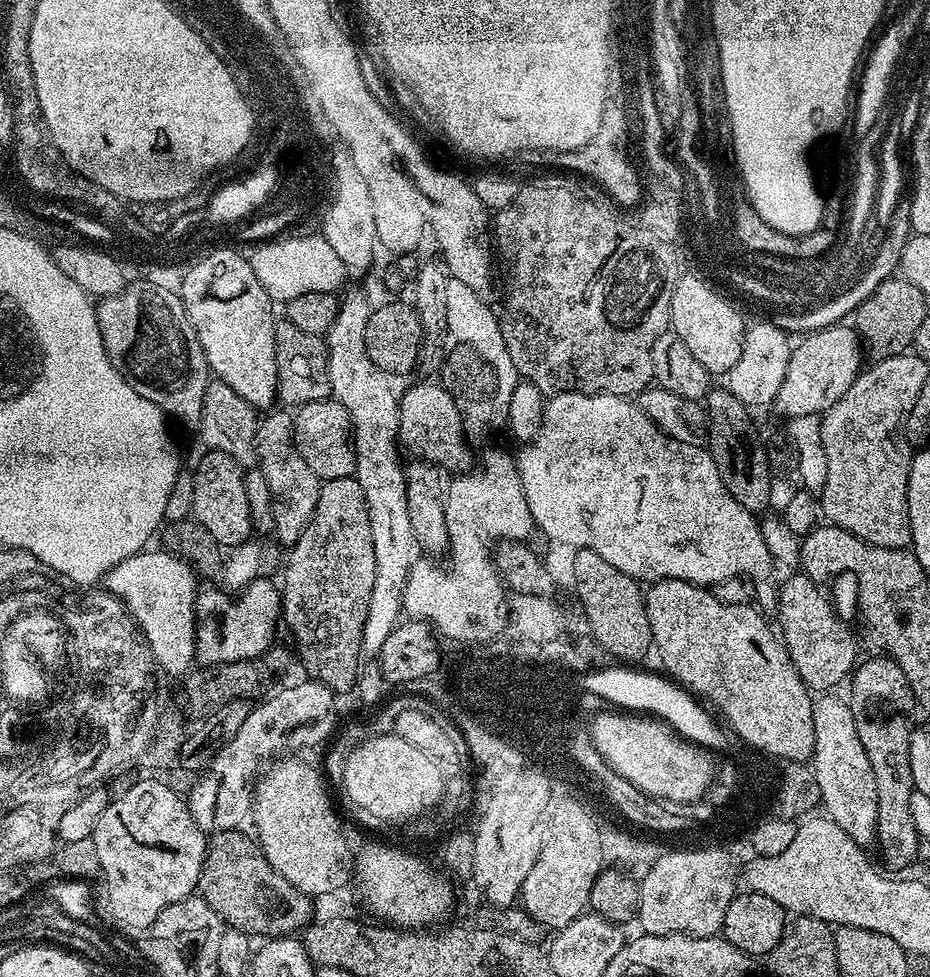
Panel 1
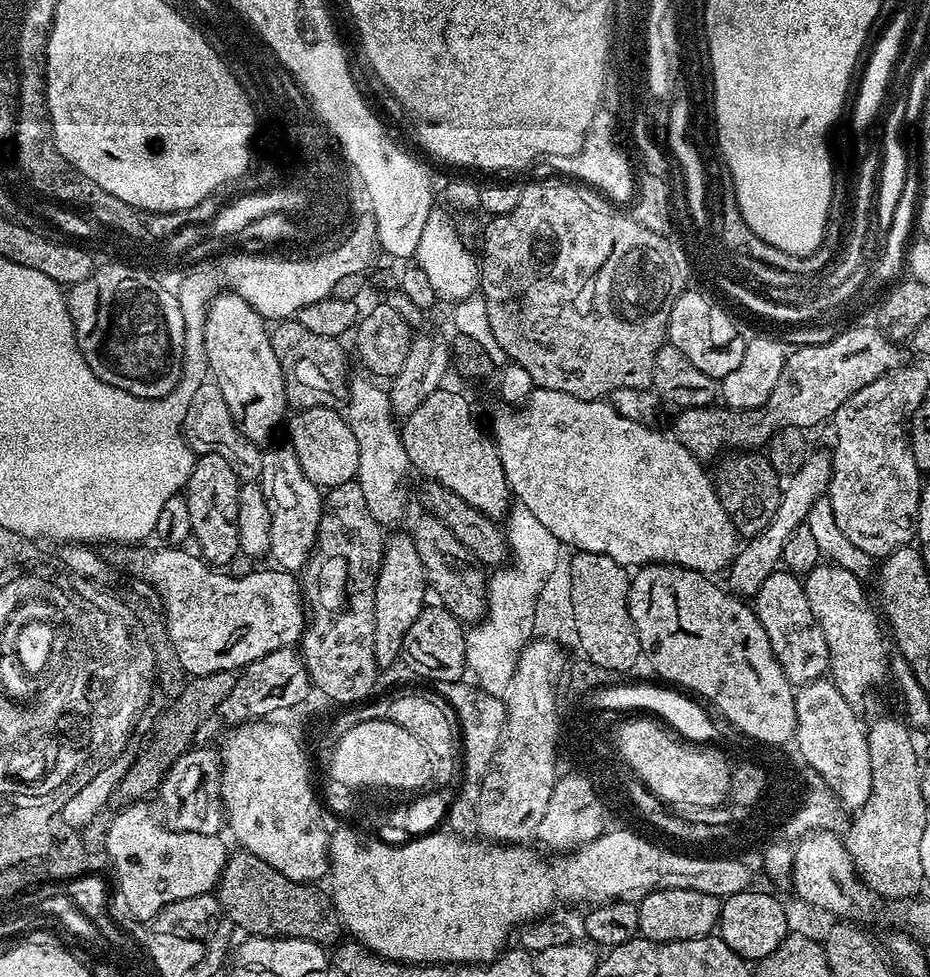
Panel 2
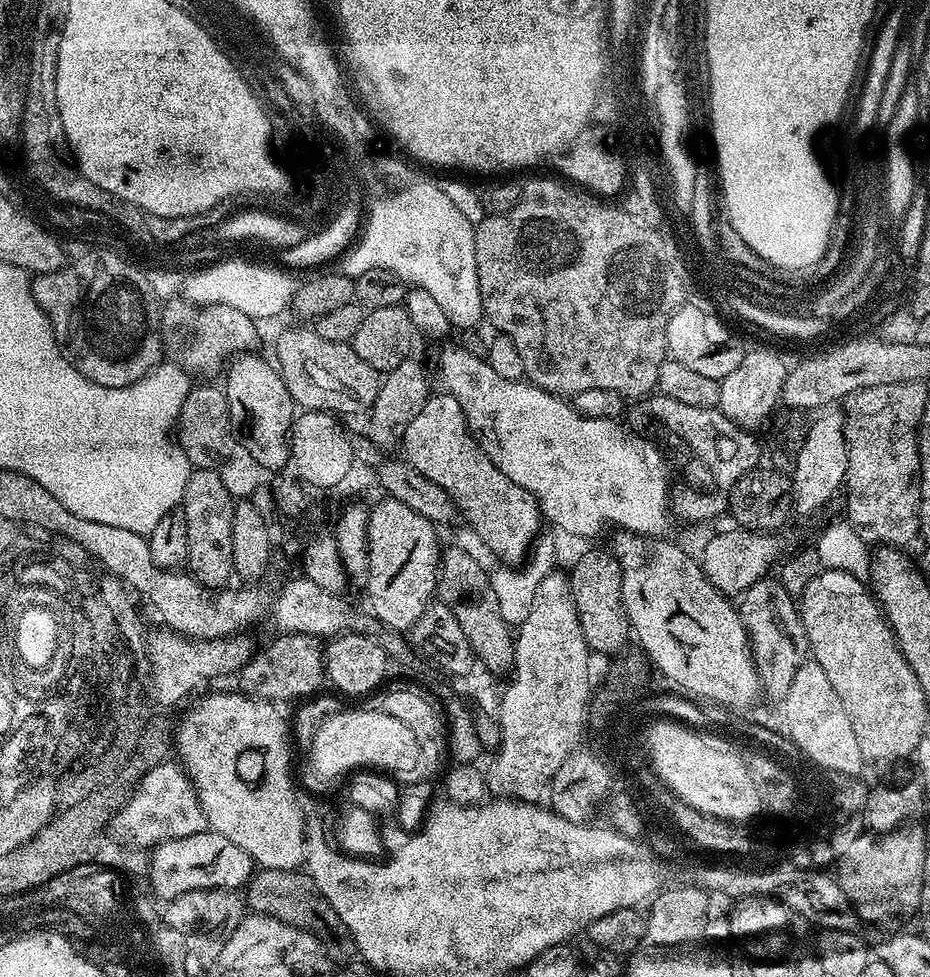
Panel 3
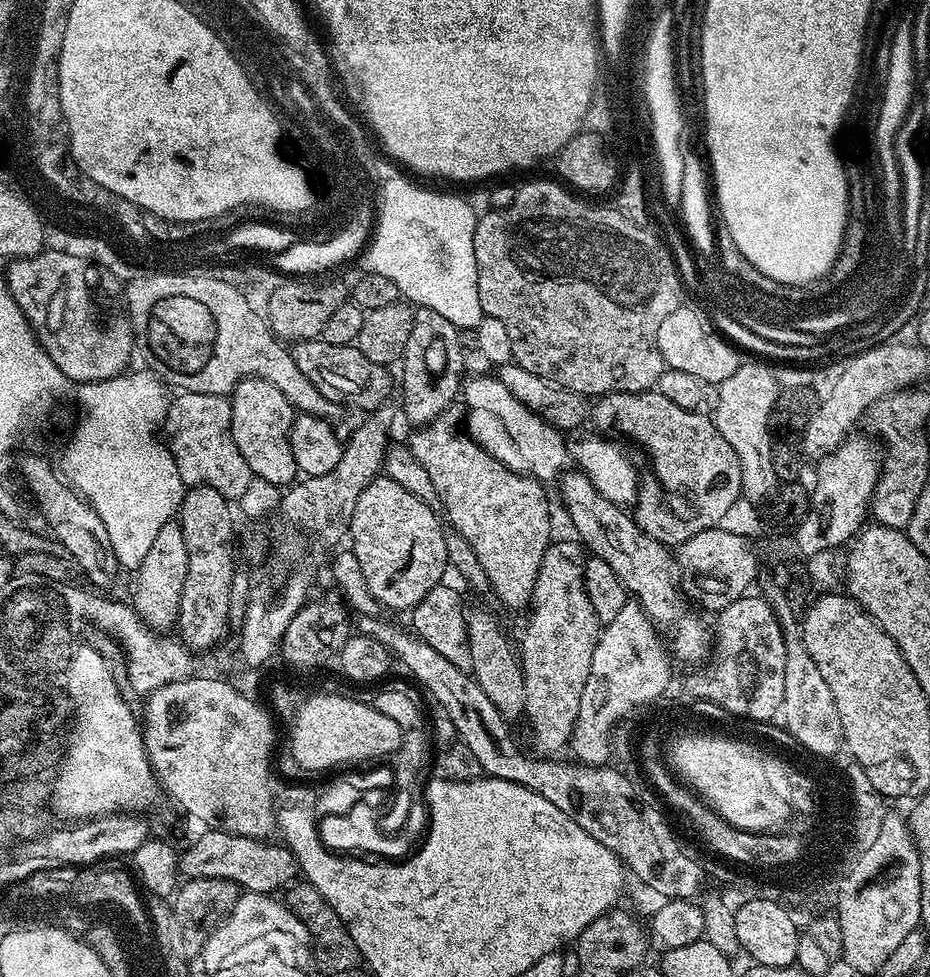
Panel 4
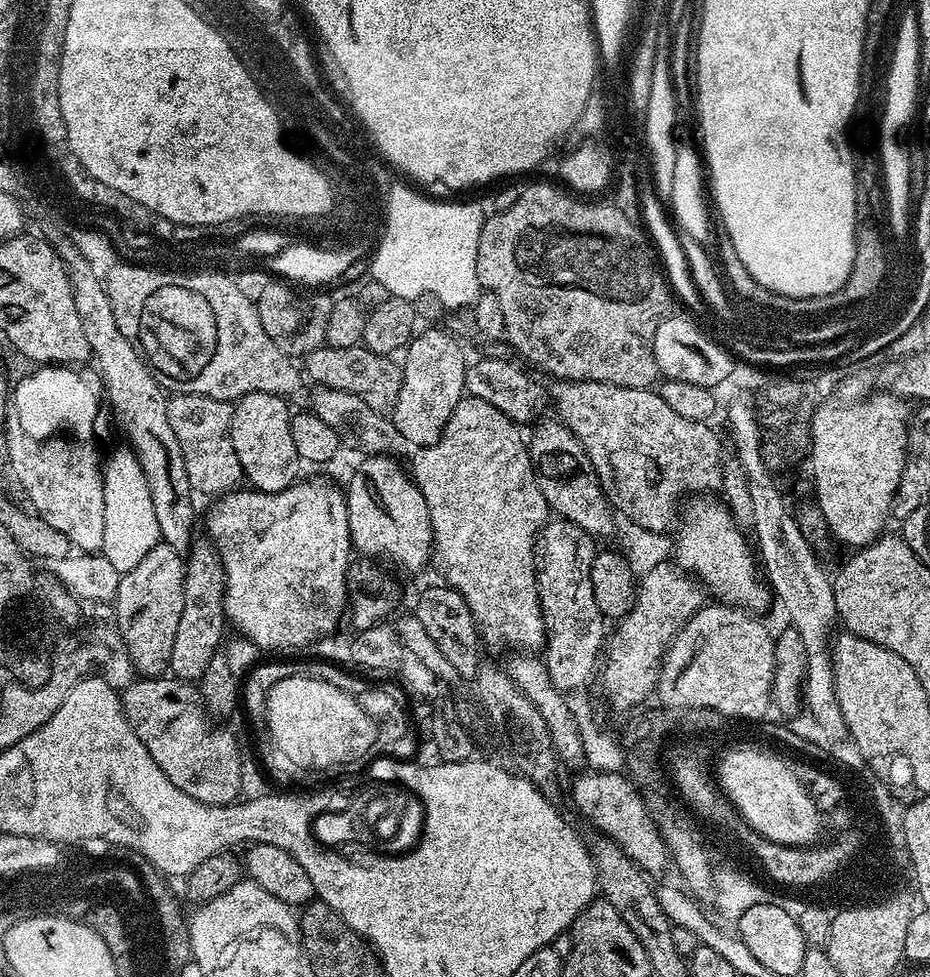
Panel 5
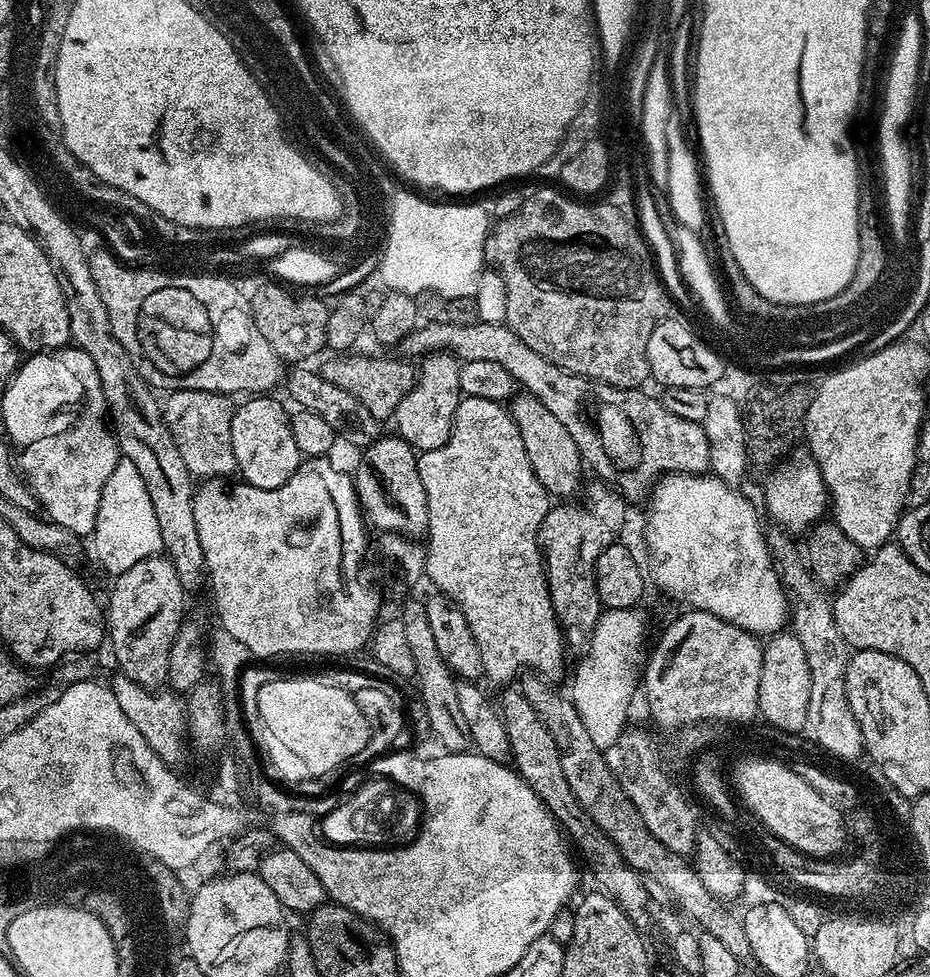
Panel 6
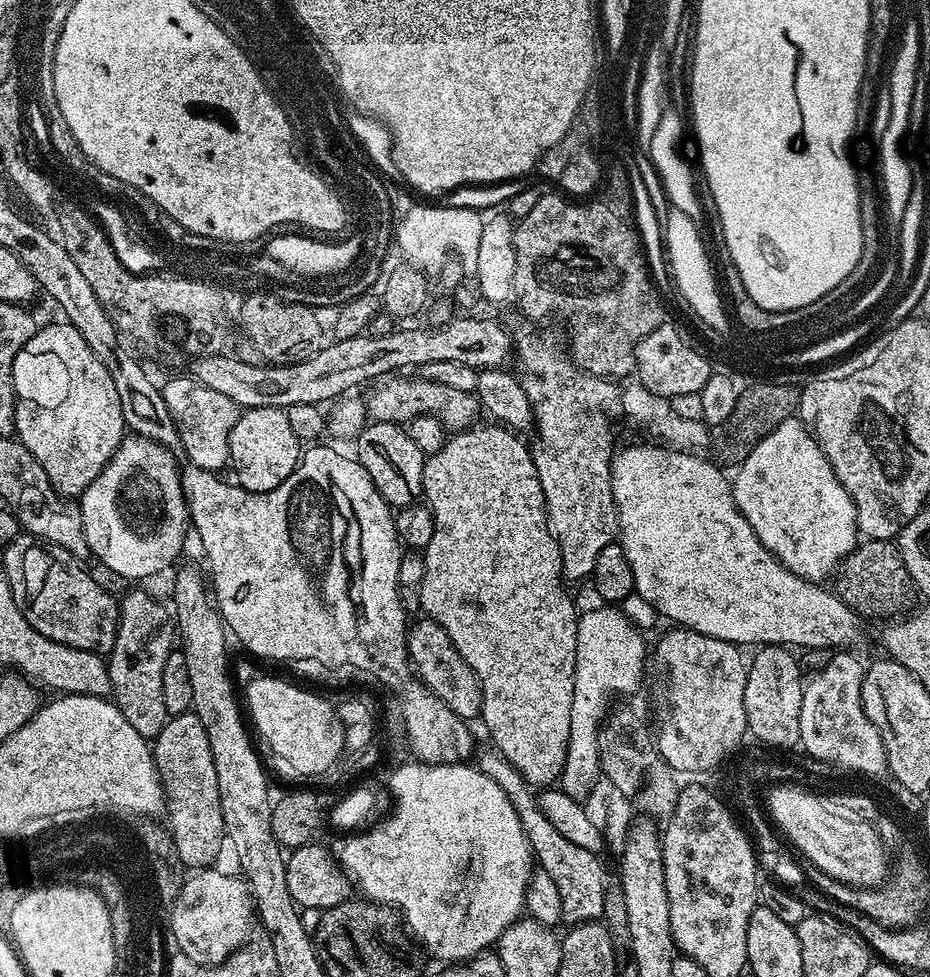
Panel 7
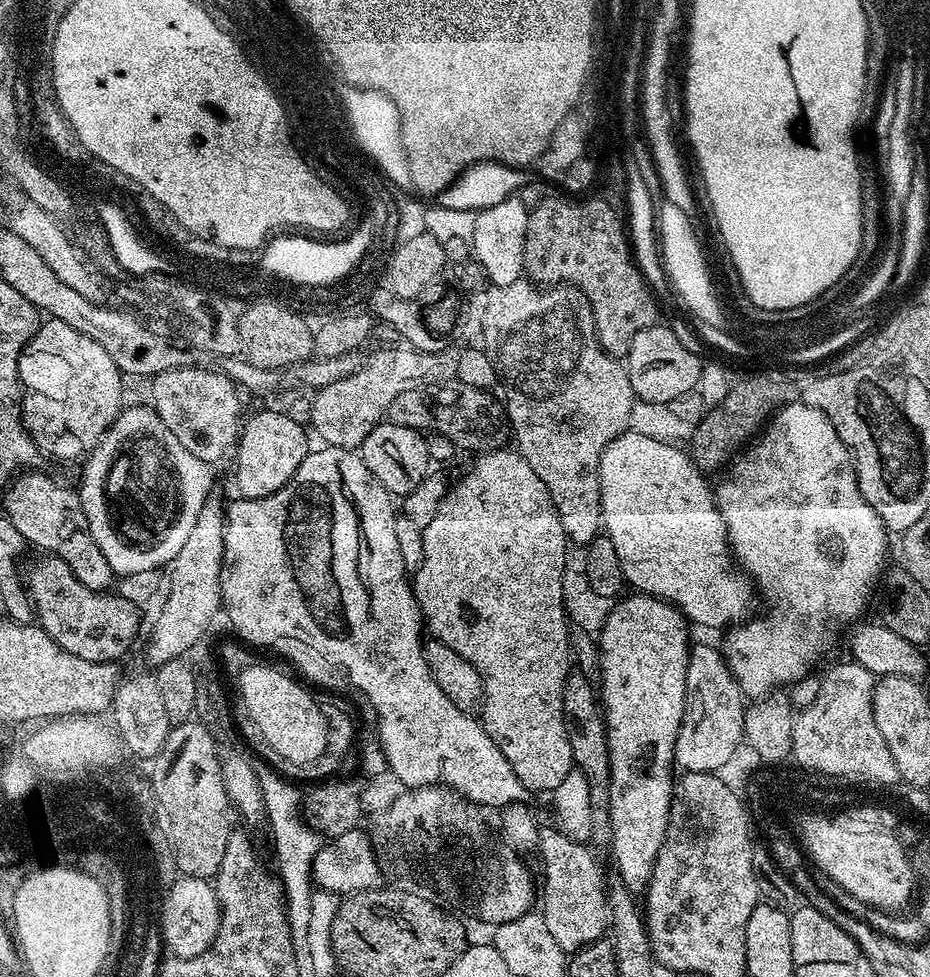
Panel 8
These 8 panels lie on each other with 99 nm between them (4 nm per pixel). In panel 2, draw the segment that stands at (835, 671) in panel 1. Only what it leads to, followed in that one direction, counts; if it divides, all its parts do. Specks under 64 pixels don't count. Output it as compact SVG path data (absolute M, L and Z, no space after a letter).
M788 570L772 572L754 597L754 611L758 622L762 622L762 630L766 630L766 638L770 638L774 658L778 658L793 686L814 682L829 671L830 650L826 646L826 634L822 634L822 626L814 618L814 610L810 610L799 575L793 575Z

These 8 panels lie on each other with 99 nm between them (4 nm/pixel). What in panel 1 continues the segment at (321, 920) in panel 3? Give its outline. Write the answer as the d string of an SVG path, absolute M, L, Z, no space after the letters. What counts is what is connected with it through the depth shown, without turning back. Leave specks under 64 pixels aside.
M235 828L214 832L207 837L208 849L202 862L198 895L206 901L210 910L214 910L214 914L220 916L228 928L236 928L251 938L257 938L257 936L260 936L259 938L291 937L313 923L313 897L296 889L286 878L274 870L264 856L260 844L251 835L249 836L244 833L244 830Z

